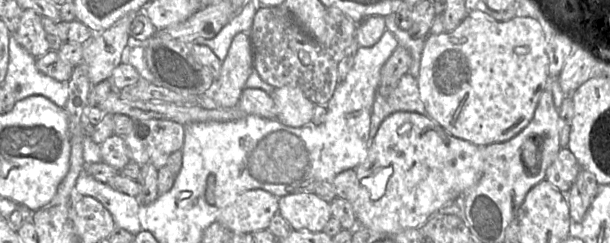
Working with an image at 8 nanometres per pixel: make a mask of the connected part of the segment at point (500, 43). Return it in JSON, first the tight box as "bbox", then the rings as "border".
{"bbox":[418,16,549,146],"border":[[[467,16],[454,30],[427,36],[418,76],[419,93],[427,115],[438,122],[451,135],[477,146],[487,146],[492,143],[508,141],[521,132],[532,120],[539,98],[549,79],[548,68],[549,58],[546,53],[545,34],[538,20],[531,17],[516,16],[508,21],[497,21],[493,18],[472,18]]]}

